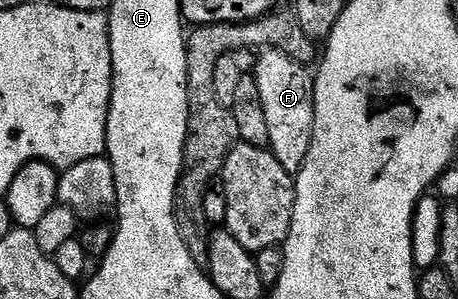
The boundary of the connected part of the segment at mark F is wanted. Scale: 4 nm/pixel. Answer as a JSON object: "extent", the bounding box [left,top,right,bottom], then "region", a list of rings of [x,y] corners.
{"extent":[255,48,315,175],"region":[[[269,48],[257,62],[255,77],[259,84],[259,96],[263,96],[263,112],[267,112],[269,131],[268,149],[287,168],[287,172],[296,175],[307,160],[307,152],[313,139],[313,121],[315,104],[313,103],[314,75],[309,74],[304,65],[276,48]]]}

